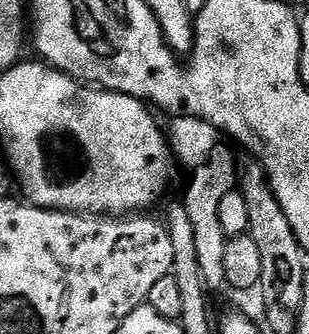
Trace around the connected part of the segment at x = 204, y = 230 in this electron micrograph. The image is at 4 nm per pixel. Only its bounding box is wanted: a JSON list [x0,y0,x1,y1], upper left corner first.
[184,146,238,289]

